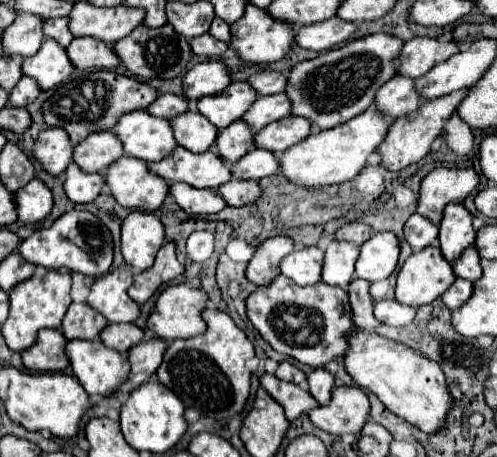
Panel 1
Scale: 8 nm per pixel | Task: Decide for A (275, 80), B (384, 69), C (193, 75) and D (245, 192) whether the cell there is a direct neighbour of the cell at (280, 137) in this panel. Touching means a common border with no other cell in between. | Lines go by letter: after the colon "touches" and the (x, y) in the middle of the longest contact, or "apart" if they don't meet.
A: apart
B: touches (303, 118)
C: apart
D: apart

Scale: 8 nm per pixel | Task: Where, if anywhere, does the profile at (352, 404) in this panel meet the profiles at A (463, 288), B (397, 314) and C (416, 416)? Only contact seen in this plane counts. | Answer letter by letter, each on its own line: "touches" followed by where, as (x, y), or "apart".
A: apart
B: apart
C: touches (363, 388)

